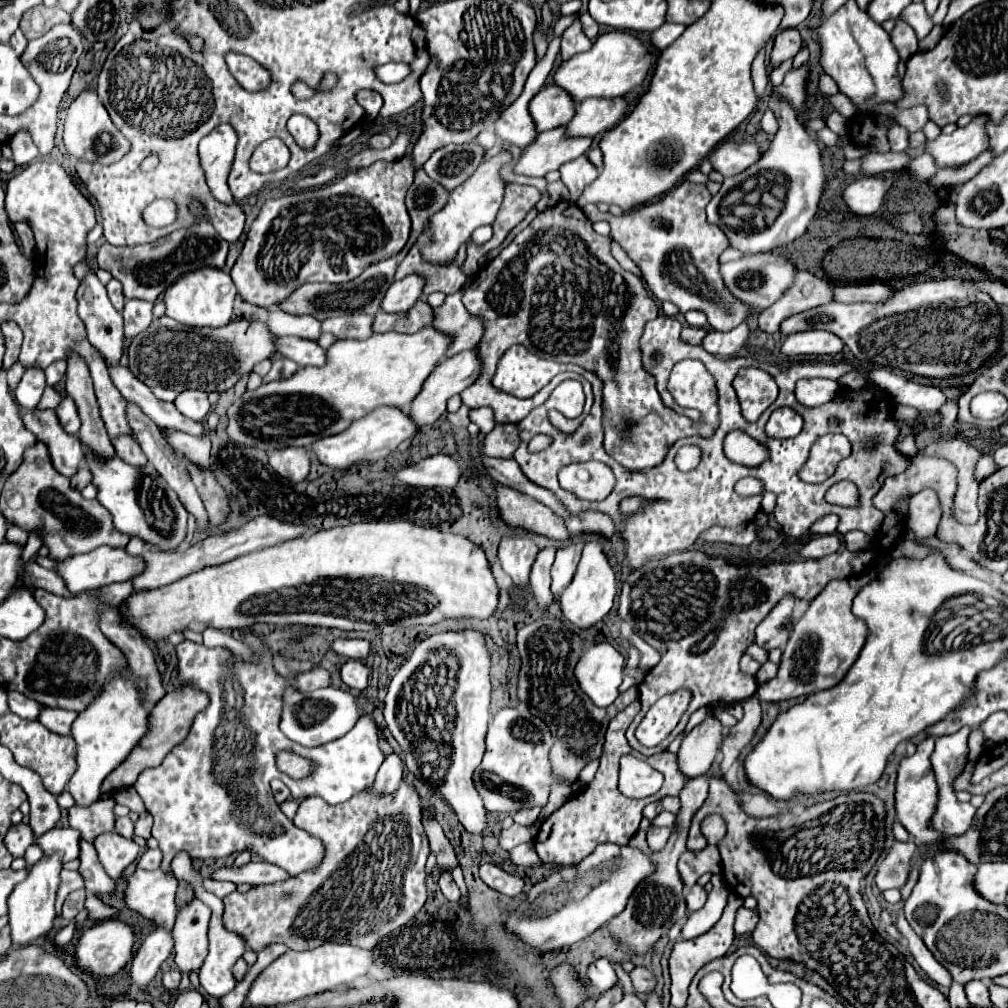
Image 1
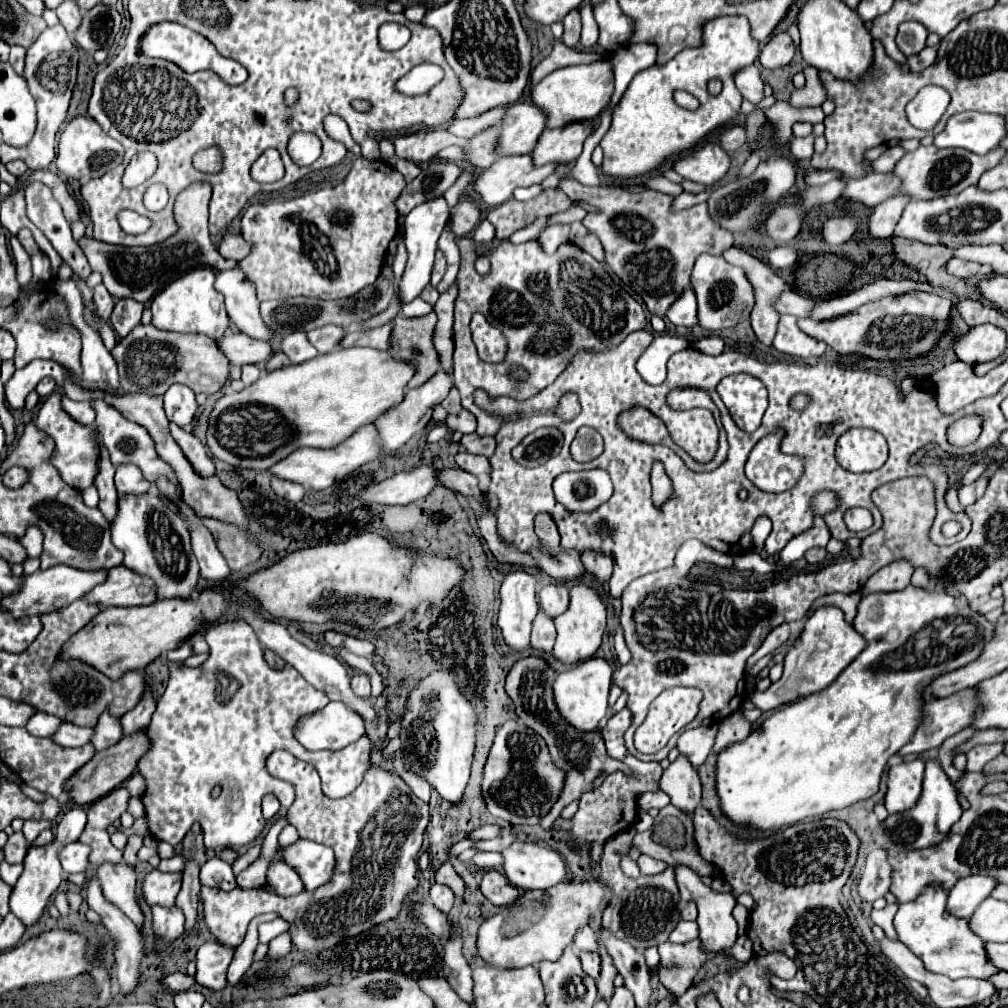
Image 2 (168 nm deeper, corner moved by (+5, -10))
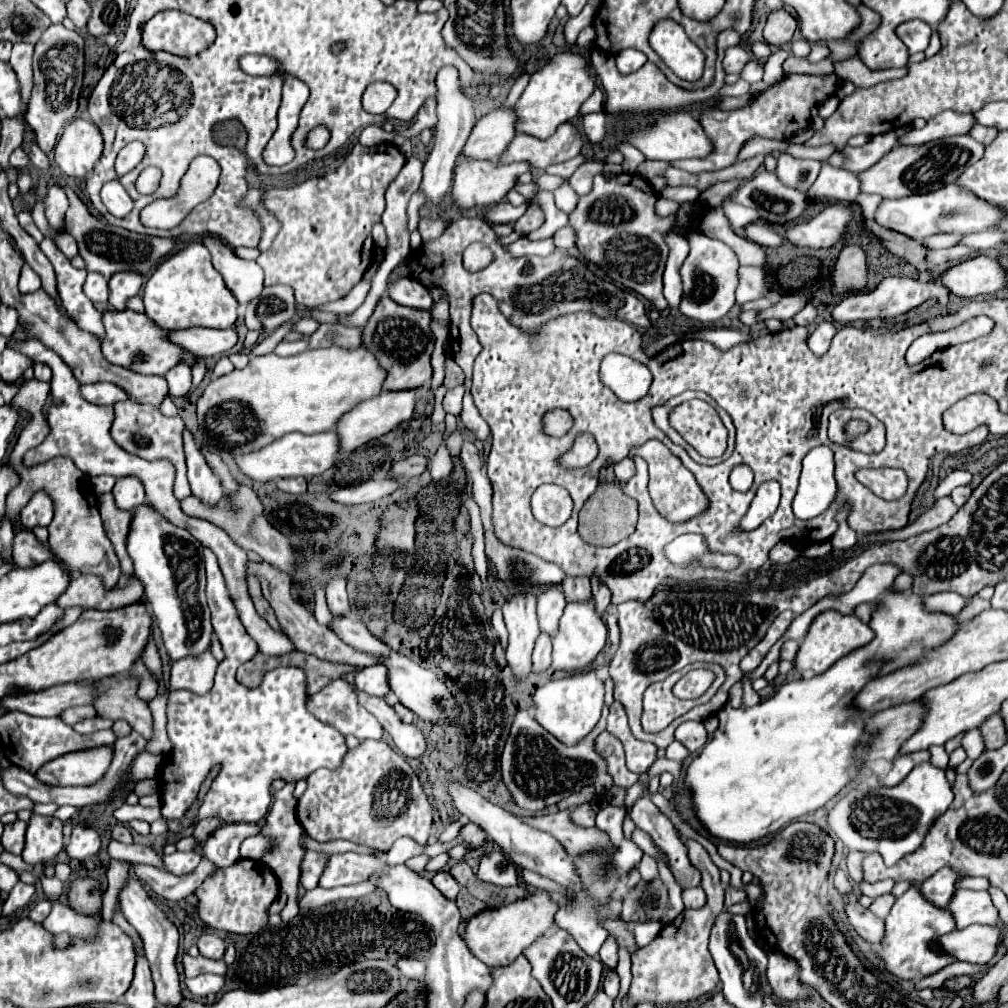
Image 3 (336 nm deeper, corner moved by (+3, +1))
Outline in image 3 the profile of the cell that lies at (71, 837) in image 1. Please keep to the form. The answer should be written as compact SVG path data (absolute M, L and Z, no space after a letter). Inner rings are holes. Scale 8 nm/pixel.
M76 826L72 830L70 842L66 846L66 852L70 858L76 860L88 860L92 858L96 852L100 850L100 836L94 828L84 828L84 826Z

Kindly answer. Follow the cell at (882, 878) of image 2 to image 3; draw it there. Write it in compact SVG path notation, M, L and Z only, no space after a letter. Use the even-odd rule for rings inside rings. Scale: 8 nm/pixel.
M848 852L846 856L846 866L848 866L848 874L854 882L862 882L862 852Z

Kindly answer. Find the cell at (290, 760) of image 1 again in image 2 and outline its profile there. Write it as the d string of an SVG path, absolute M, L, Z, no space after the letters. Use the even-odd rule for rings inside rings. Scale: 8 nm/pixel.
M274 751L266 761L266 769L294 787L296 799L286 815L288 823L298 829L302 839L332 847L336 855L334 875L320 889L312 893L302 891L292 897L274 895L266 887L252 891L202 887L204 919L210 933L224 945L238 947L256 915L276 911L278 917L290 923L292 947L296 951L320 953L332 951L344 939L398 917L420 883L418 855L428 825L428 803L420 801L398 775L378 765L372 765L362 785L342 799L324 797L316 769L288 751Z

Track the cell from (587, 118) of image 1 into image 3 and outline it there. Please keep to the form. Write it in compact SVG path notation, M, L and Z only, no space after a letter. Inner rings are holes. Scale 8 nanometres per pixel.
M570 124L558 126L558 130L548 140L530 138L528 134L516 134L508 144L506 152L500 156L498 164L526 162L530 168L548 168L552 164L566 162L580 154L582 136Z

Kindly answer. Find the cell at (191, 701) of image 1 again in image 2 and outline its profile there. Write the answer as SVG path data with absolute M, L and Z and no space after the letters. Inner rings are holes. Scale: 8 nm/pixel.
M144 729L142 733L132 733L128 737L124 737L120 743L98 751L88 765L84 765L84 769L80 769L80 773L76 773L76 777L72 777L72 791L70 797L76 805L90 805L94 801L98 801L100 797L108 795L110 791L114 791L116 787L124 785L136 771L138 761L148 753L148 747L152 745L152 741L148 739L148 729Z

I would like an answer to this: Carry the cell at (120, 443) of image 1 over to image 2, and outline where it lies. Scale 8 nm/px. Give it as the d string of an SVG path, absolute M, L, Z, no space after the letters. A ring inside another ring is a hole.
M116 465L116 489L118 493L144 493L150 491L150 481L144 479L136 465Z

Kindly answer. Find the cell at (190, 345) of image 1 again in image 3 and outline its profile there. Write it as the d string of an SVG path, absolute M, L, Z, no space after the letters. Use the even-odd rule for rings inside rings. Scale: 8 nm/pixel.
M108 310L102 314L102 322L104 322L104 338L102 338L102 354L106 356L108 362L124 366L128 370L140 372L140 374L158 374L164 376L166 370L170 370L170 366L174 366L174 362L180 362L180 358L186 358L190 362L190 366L194 364L196 356L186 354L184 350L178 350L178 346L174 346L172 342L166 342L166 338L162 338L162 328L156 326L154 322L150 322L144 314L132 312L132 310Z

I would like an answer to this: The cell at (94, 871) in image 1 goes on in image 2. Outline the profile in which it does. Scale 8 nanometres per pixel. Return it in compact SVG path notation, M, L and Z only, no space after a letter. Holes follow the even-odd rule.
M92 877L86 885L86 903L100 915L102 923L116 937L116 979L122 993L134 991L140 977L142 957L142 939L138 927L104 897L98 877Z

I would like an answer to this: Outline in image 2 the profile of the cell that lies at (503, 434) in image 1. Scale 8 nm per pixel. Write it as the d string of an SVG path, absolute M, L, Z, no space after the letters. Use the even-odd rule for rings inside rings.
M478 433L472 435L464 435L462 441L466 451L476 453L476 455L484 455L484 457L492 457L496 451L496 439L494 437L480 437Z

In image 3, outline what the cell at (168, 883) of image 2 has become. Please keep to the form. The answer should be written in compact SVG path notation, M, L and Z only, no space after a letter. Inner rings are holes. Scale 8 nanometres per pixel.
M174 852L172 856L166 856L164 862L166 862L168 872L180 876L180 874L192 872L200 864L200 854L196 854L196 852Z

